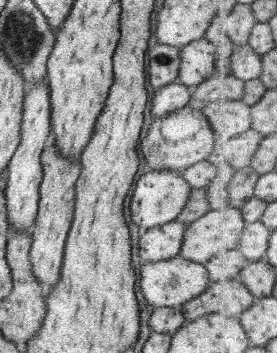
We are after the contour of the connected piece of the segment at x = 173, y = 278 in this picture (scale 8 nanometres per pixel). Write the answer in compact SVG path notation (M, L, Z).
M178 255L169 260L143 263L141 267L141 294L154 308L182 306L199 296L211 284L204 265Z

